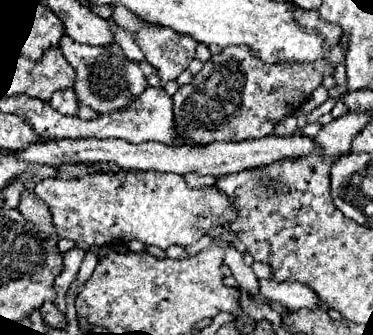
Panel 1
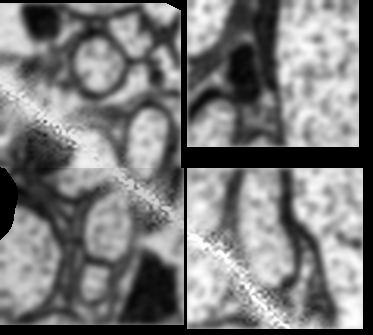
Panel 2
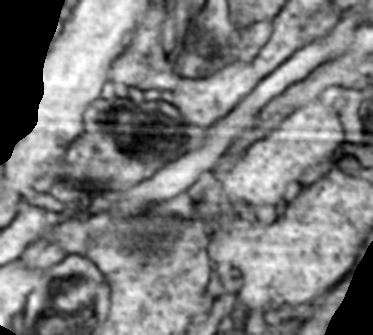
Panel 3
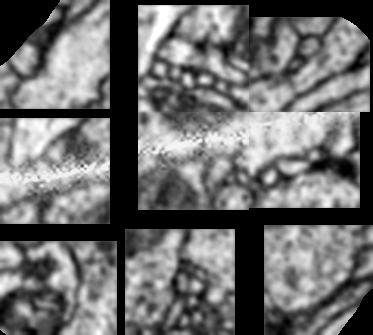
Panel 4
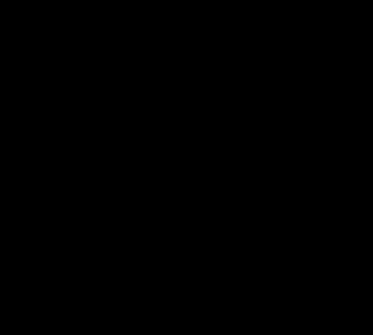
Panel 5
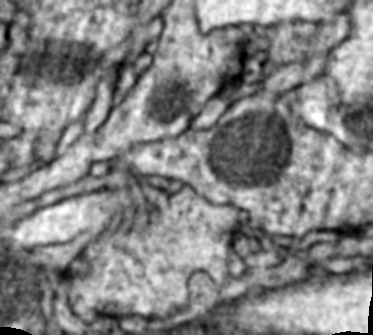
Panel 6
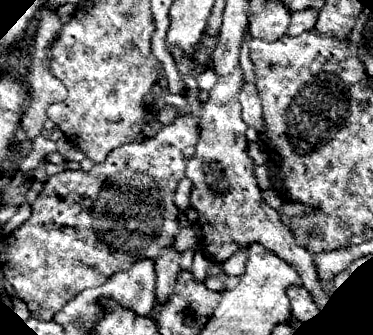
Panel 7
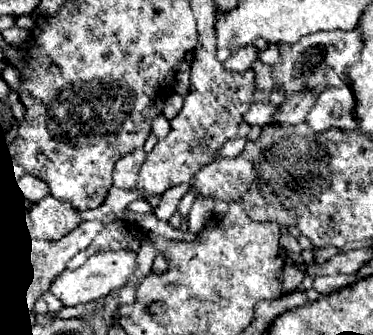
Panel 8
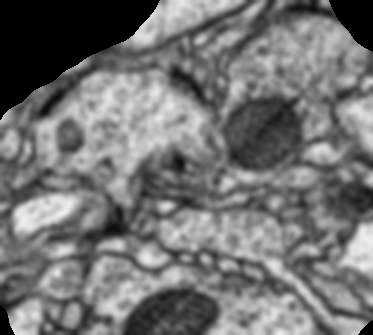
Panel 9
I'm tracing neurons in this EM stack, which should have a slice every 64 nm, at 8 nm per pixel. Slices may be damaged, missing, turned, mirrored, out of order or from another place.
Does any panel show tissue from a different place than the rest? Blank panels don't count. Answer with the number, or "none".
2

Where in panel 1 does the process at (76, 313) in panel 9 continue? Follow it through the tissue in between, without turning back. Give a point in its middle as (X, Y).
(65, 102)

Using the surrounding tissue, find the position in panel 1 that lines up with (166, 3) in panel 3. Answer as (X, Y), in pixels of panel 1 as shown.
(112, 19)

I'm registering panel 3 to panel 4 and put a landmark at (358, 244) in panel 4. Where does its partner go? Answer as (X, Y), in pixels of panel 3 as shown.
(356, 226)

